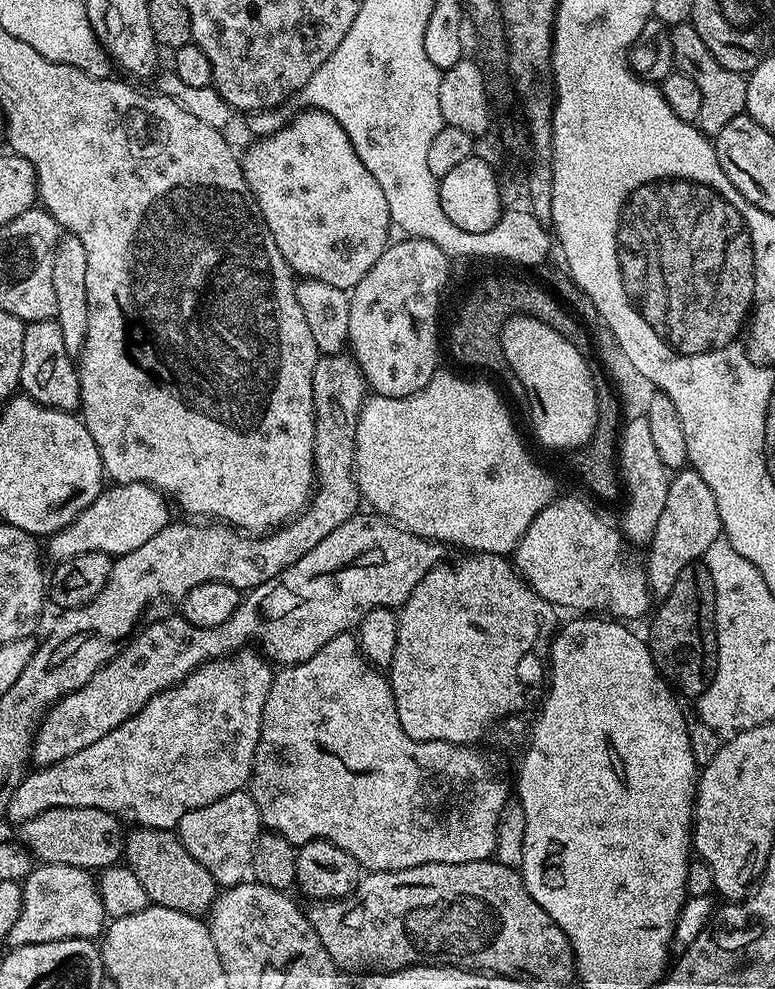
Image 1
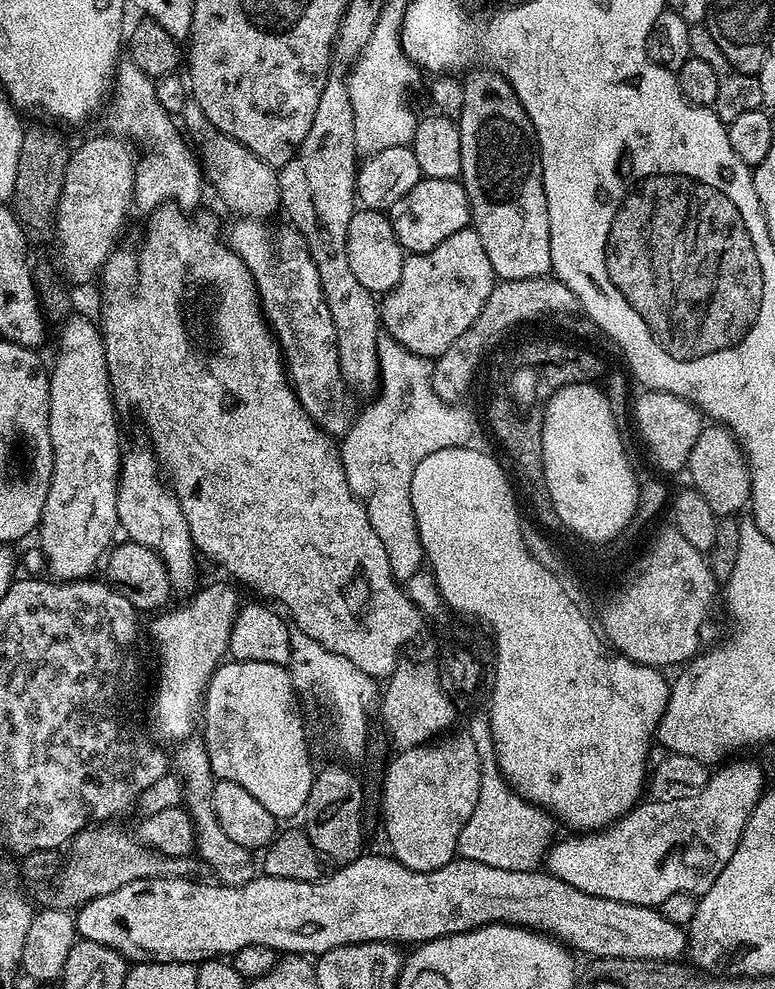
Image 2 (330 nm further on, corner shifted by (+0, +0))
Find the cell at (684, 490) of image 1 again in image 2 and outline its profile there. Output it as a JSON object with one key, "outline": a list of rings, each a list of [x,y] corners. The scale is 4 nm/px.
{"outline":[[[715,422],[709,423],[698,434],[694,450],[690,450],[686,476],[689,476],[691,487],[706,498],[710,510],[718,518],[732,518],[749,507],[752,498],[752,475],[748,472],[748,461],[740,450],[740,443],[729,428]]]}

